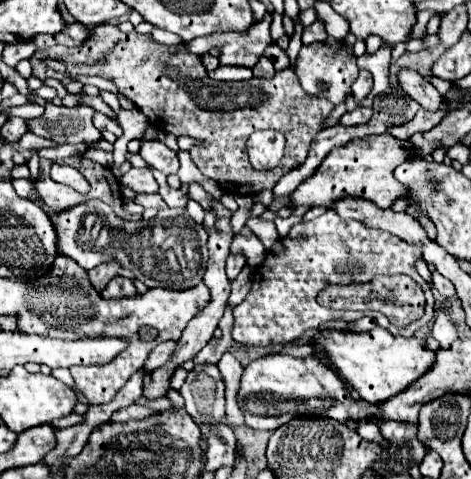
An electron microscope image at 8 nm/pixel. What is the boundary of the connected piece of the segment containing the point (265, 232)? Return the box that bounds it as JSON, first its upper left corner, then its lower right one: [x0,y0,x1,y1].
[246,217,278,247]

